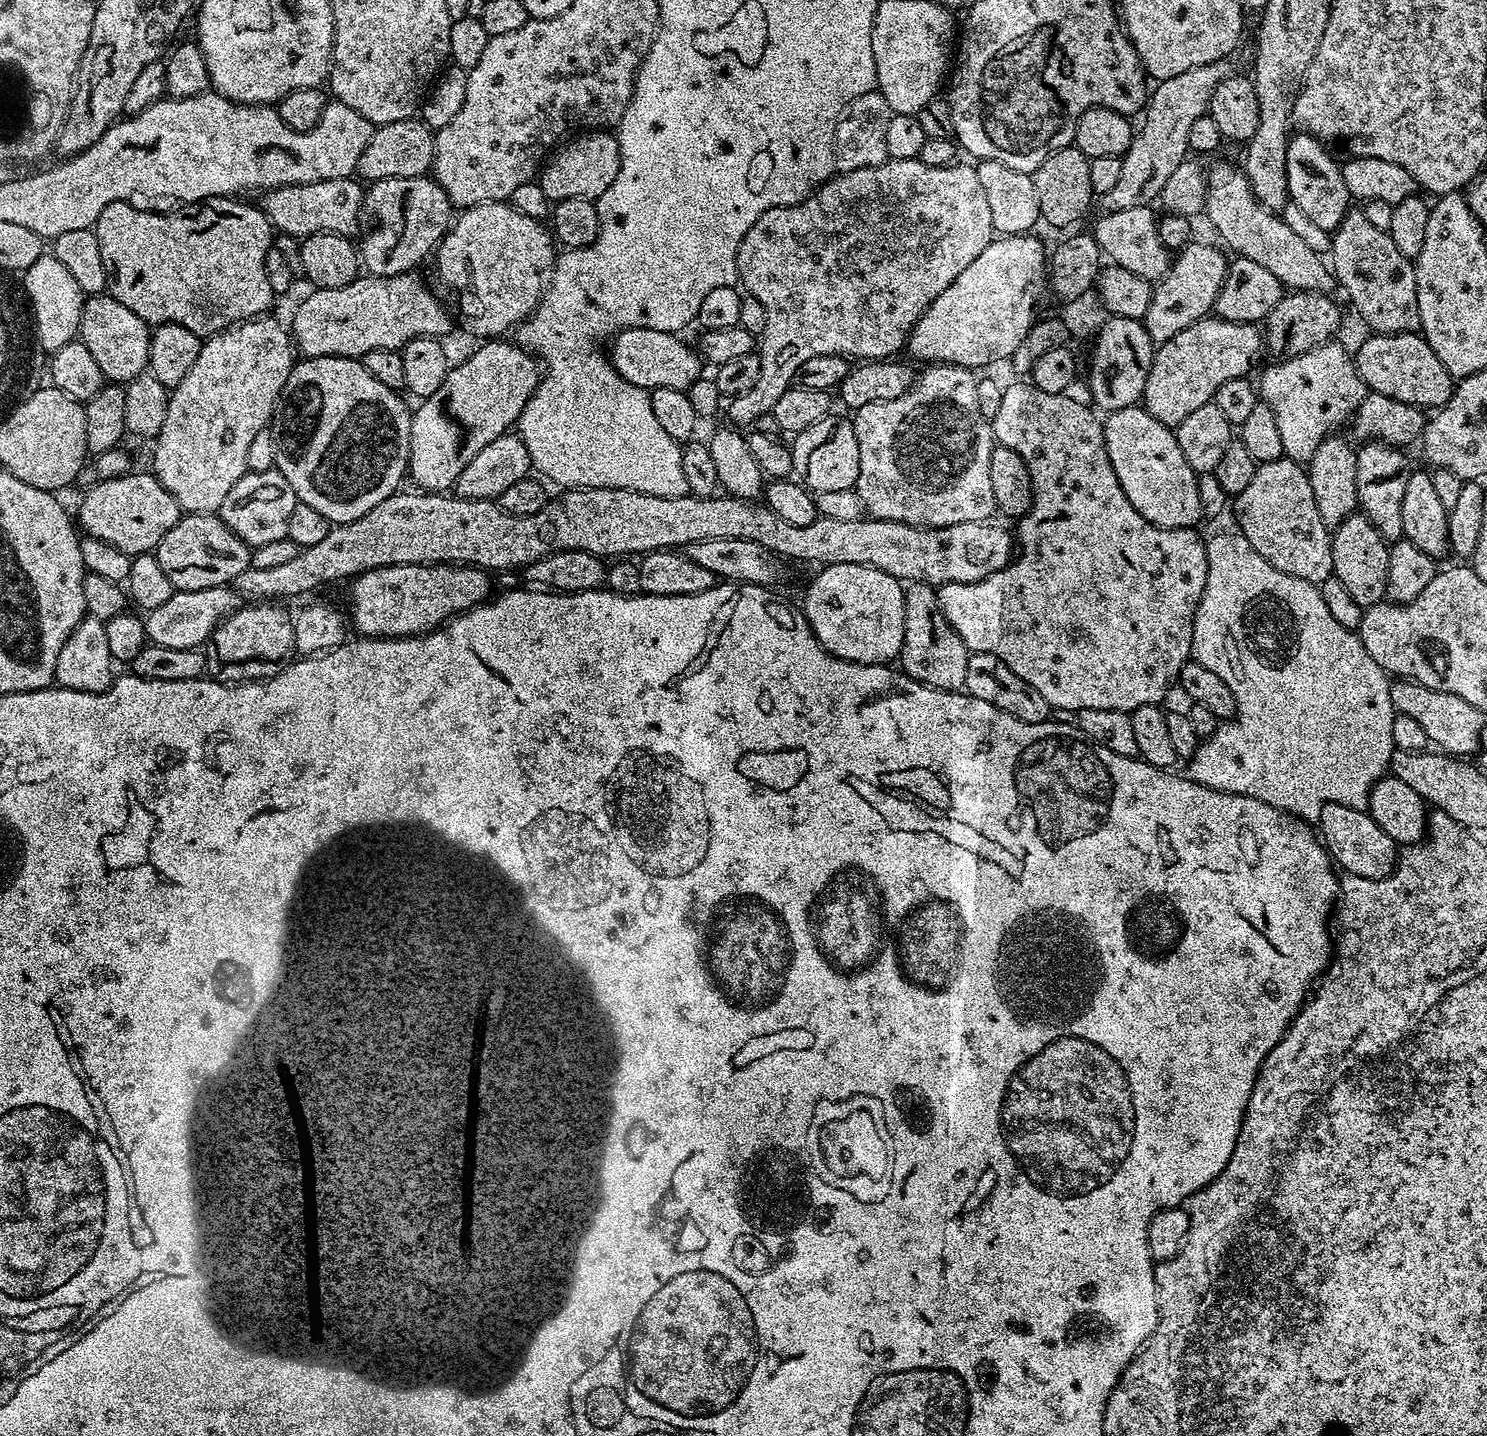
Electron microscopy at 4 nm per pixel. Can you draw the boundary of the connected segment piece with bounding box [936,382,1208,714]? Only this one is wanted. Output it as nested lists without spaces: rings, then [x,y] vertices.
[[[1016,382],[1016,383],[1020,383],[1020,384],[1012,384],[1012,385],[1011,385],[1011,384],[1010,384],[1010,383],[1009,383],[1009,384],[1008,384],[1008,385],[1007,385],[1007,387],[1005,387],[1005,390],[1004,390],[1004,393],[1003,393],[1003,394],[1002,394],[1002,402],[1001,402],[1001,403],[999,403],[999,405],[998,405],[998,414],[994,414],[994,418],[993,418],[993,419],[992,419],[992,421],[990,421],[990,423],[991,423],[991,426],[992,426],[992,434],[993,434],[993,437],[994,437],[994,440],[995,440],[995,443],[996,443],[996,444],[997,444],[997,445],[999,445],[999,447],[1001,447],[1001,448],[1009,448],[1009,449],[1010,449],[1010,450],[1014,450],[1014,454],[1018,454],[1018,458],[1022,458],[1022,462],[1026,462],[1026,470],[1030,470],[1030,482],[1031,482],[1031,483],[1032,483],[1032,489],[1033,489],[1033,490],[1034,490],[1034,498],[1033,498],[1033,499],[1032,499],[1032,509],[1031,509],[1031,510],[1030,510],[1030,511],[1028,511],[1028,513],[1026,513],[1026,514],[1025,514],[1025,516],[1022,516],[1022,517],[1019,517],[1019,520],[1018,520],[1018,523],[1017,523],[1017,524],[1020,524],[1020,525],[1018,525],[1018,526],[1017,526],[1017,528],[1014,528],[1014,540],[1015,540],[1015,543],[1016,543],[1016,544],[1017,544],[1017,545],[1018,545],[1018,551],[1017,551],[1017,552],[1016,552],[1016,553],[1015,553],[1015,556],[1014,556],[1014,559],[1013,559],[1013,560],[1012,560],[1012,561],[1011,561],[1011,562],[1010,562],[1010,563],[1009,563],[1009,564],[1008,564],[1008,565],[1007,565],[1007,566],[1006,566],[1006,567],[1005,567],[1005,568],[1003,568],[1003,569],[1002,569],[1002,570],[998,570],[998,571],[997,571],[997,572],[995,572],[995,573],[994,573],[994,574],[990,574],[990,575],[989,575],[989,576],[987,576],[987,577],[986,577],[986,578],[982,578],[982,579],[981,579],[981,580],[979,580],[979,581],[978,581],[978,582],[974,582],[974,583],[973,583],[973,584],[963,584],[963,583],[962,583],[962,582],[954,582],[954,583],[953,583],[953,584],[941,584],[941,585],[939,585],[939,587],[937,587],[937,588],[936,588],[936,597],[937,597],[937,598],[938,598],[938,606],[939,606],[939,607],[940,607],[940,609],[941,609],[941,610],[942,610],[942,614],[943,614],[943,615],[944,615],[944,617],[945,617],[945,618],[946,618],[946,622],[950,622],[950,626],[951,626],[951,627],[952,627],[952,629],[953,629],[953,630],[954,630],[954,634],[958,634],[958,638],[962,638],[962,642],[963,642],[963,643],[964,643],[964,645],[966,645],[966,646],[967,646],[967,647],[968,647],[968,650],[969,650],[969,653],[973,653],[973,652],[981,652],[981,653],[982,653],[982,654],[994,654],[994,658],[1002,658],[1002,662],[1006,662],[1006,666],[1010,666],[1010,670],[1014,670],[1014,674],[1018,674],[1018,678],[1022,678],[1022,682],[1027,682],[1027,684],[1029,684],[1029,686],[1034,686],[1034,690],[1038,690],[1038,694],[1042,694],[1042,698],[1046,698],[1046,702],[1047,702],[1047,703],[1048,703],[1048,707],[1049,707],[1049,709],[1052,709],[1052,710],[1056,710],[1056,708],[1061,708],[1061,710],[1062,710],[1062,711],[1064,711],[1064,712],[1069,712],[1069,714],[1075,714],[1075,713],[1077,713],[1077,712],[1081,712],[1081,711],[1082,711],[1082,710],[1118,710],[1118,711],[1119,711],[1119,712],[1127,712],[1127,713],[1129,713],[1129,714],[1130,714],[1130,713],[1132,713],[1132,711],[1133,711],[1133,710],[1134,710],[1134,709],[1136,709],[1136,708],[1137,708],[1137,707],[1138,707],[1138,706],[1150,706],[1150,705],[1151,705],[1151,704],[1158,704],[1158,705],[1163,705],[1163,704],[1164,704],[1164,703],[1165,703],[1165,701],[1164,701],[1164,695],[1166,695],[1166,694],[1167,694],[1167,692],[1168,692],[1168,687],[1170,687],[1170,686],[1171,686],[1171,684],[1172,684],[1172,687],[1173,687],[1173,685],[1175,685],[1175,684],[1176,684],[1176,683],[1177,683],[1177,680],[1178,680],[1178,677],[1179,677],[1179,675],[1180,675],[1180,671],[1181,671],[1181,670],[1182,670],[1182,666],[1183,666],[1183,665],[1184,665],[1184,663],[1186,663],[1186,661],[1187,661],[1187,660],[1189,660],[1189,658],[1190,658],[1190,657],[1191,657],[1191,656],[1192,656],[1192,635],[1193,635],[1193,634],[1194,634],[1194,614],[1195,614],[1195,613],[1196,613],[1196,607],[1197,607],[1197,606],[1198,606],[1198,602],[1199,602],[1199,601],[1200,601],[1200,599],[1201,599],[1201,598],[1202,598],[1202,594],[1203,594],[1203,593],[1204,593],[1204,587],[1205,587],[1205,586],[1206,586],[1206,574],[1207,574],[1207,573],[1208,573],[1208,559],[1207,559],[1207,558],[1206,558],[1206,540],[1205,540],[1205,537],[1204,537],[1204,536],[1203,536],[1203,535],[1202,535],[1202,536],[1201,536],[1201,537],[1200,537],[1200,536],[1199,536],[1199,534],[1198,534],[1198,533],[1199,533],[1199,531],[1197,531],[1197,529],[1196,529],[1196,528],[1159,528],[1159,527],[1158,527],[1158,526],[1154,526],[1154,525],[1153,525],[1153,524],[1151,524],[1151,523],[1150,523],[1150,522],[1146,522],[1146,518],[1142,518],[1142,514],[1138,514],[1138,510],[1134,510],[1134,506],[1130,506],[1130,498],[1126,498],[1126,494],[1122,494],[1122,486],[1121,486],[1121,485],[1120,485],[1120,483],[1119,483],[1119,482],[1118,482],[1118,474],[1114,474],[1114,466],[1110,466],[1110,458],[1109,458],[1109,457],[1108,457],[1108,455],[1107,455],[1107,454],[1106,454],[1106,442],[1105,442],[1105,441],[1104,441],[1104,425],[1103,425],[1103,423],[1102,423],[1102,420],[1101,420],[1101,417],[1099,417],[1099,418],[1098,418],[1098,417],[1096,417],[1096,416],[1095,416],[1095,414],[1096,414],[1096,415],[1097,415],[1097,413],[1096,413],[1096,412],[1095,412],[1095,411],[1093,411],[1093,409],[1092,409],[1092,408],[1091,408],[1091,407],[1089,407],[1089,405],[1088,405],[1088,404],[1087,404],[1087,403],[1085,403],[1085,404],[1086,404],[1086,405],[1084,405],[1084,404],[1079,404],[1079,402],[1078,402],[1078,401],[1076,401],[1076,400],[1075,400],[1075,398],[1074,398],[1074,397],[1072,397],[1072,394],[1046,394],[1046,390],[1038,390],[1038,389],[1037,389],[1037,388],[1035,388],[1035,387],[1034,387],[1034,385],[1033,385],[1033,384],[1032,384],[1032,383],[1030,383],[1030,382]]]

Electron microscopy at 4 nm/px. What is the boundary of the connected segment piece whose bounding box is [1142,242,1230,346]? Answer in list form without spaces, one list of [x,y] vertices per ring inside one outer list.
[[[1189,242],[1179,249],[1177,256],[1180,257],[1171,261],[1168,273],[1160,277],[1152,289],[1150,308],[1146,310],[1142,323],[1150,334],[1153,345],[1166,343],[1170,338],[1174,338],[1174,334],[1186,330],[1186,326],[1194,322],[1205,319],[1215,309],[1218,290],[1222,290],[1230,260],[1215,243],[1196,243]]]

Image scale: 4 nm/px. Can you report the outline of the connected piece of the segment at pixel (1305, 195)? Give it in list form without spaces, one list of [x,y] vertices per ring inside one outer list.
[[[1300,132],[1293,135],[1286,150],[1286,180],[1288,182],[1288,198],[1290,203],[1298,206],[1310,222],[1314,222],[1321,230],[1333,233],[1342,222],[1350,207],[1350,197],[1344,181],[1344,169],[1331,156],[1329,149],[1315,136]]]

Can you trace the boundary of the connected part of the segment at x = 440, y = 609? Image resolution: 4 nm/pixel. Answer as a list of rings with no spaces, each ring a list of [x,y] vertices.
[[[395,564],[361,572],[351,581],[350,620],[361,637],[422,636],[453,616],[483,604],[488,596],[489,573],[462,564]]]

